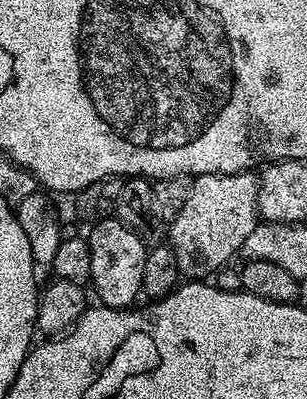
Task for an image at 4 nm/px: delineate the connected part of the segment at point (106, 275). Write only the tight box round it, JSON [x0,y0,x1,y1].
[87,215,149,309]

